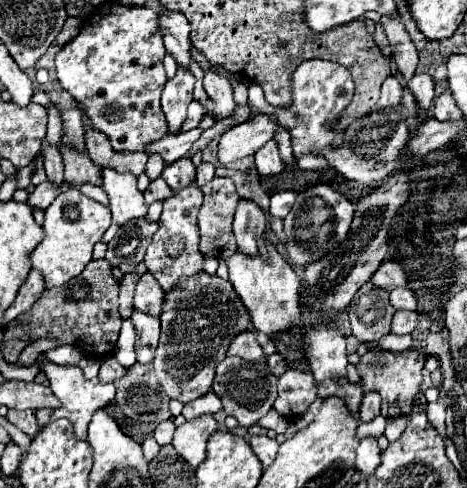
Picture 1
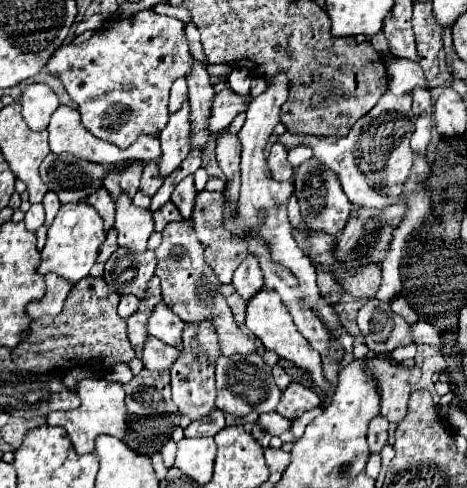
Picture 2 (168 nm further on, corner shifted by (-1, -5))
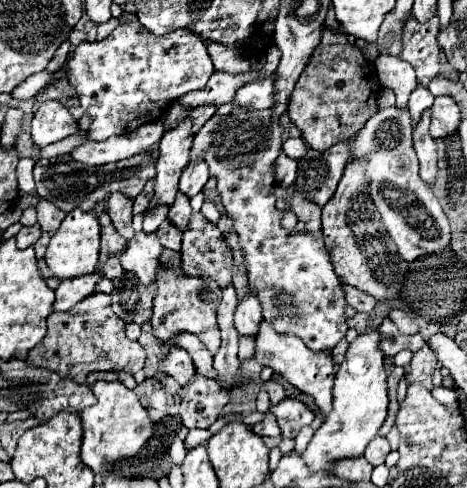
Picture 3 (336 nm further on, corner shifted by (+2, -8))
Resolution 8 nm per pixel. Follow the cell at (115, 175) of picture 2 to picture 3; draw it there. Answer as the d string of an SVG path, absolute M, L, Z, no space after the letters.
M114 192L110 196L108 202L108 214L112 218L114 228L118 230L118 234L126 240L134 238L134 230L132 230L132 200L126 198L122 192Z

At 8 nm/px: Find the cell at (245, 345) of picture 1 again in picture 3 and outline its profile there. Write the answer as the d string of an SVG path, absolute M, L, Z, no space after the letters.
M166 266L162 268L156 280L156 286L158 294L154 298L154 316L150 324L154 328L154 336L158 338L158 342L174 346L178 334L192 332L200 336L200 340L208 346L212 354L216 354L220 348L220 330L216 324L216 308L222 296L220 286L210 278L188 278L182 272L176 276L176 272Z

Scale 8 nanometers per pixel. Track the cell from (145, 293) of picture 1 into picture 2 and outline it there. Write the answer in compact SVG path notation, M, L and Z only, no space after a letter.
M159 301L147 319L147 331L149 335L165 341L167 345L179 347L183 321L163 301Z

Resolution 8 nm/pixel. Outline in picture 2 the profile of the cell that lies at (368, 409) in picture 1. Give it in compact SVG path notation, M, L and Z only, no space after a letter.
M381 415L373 417L373 421L369 423L369 433L367 433L367 443L371 453L377 453L383 449L383 445L387 443L387 431L389 431L389 421L385 421L385 417Z

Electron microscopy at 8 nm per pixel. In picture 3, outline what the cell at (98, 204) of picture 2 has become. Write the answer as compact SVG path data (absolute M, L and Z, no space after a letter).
M106 212L100 214L100 226L102 226L100 264L104 264L110 256L118 256L118 252L122 252L122 248L126 248L126 240L122 240L122 236L118 236L118 232L112 226L112 220Z

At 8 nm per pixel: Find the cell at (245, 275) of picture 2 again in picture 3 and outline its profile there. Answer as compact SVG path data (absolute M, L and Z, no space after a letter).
M248 292L244 302L240 302L236 308L234 322L236 322L236 330L240 336L250 336L250 338L258 336L258 328L262 322L262 308L256 296Z

